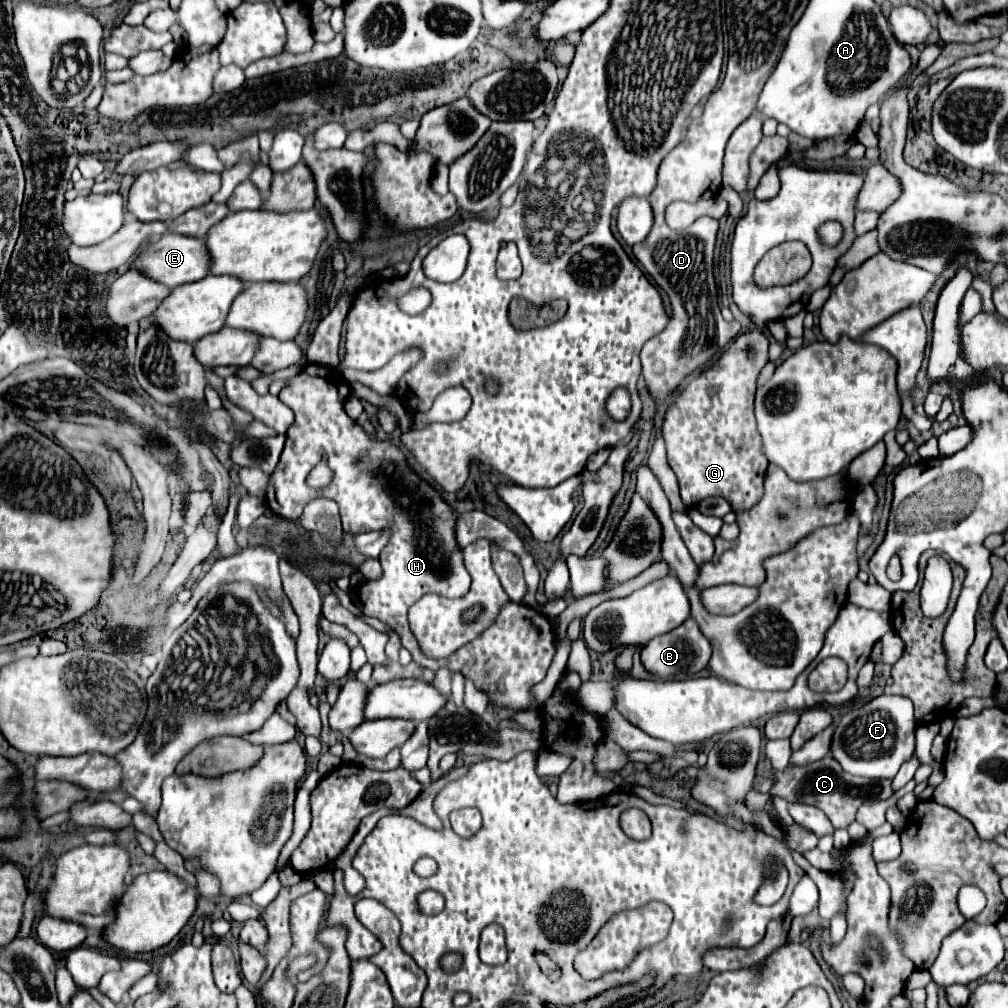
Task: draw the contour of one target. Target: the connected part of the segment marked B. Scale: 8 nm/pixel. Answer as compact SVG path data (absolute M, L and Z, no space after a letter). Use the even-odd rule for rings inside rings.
M687 619L677 629L665 633L665 635L659 635L659 637L651 639L647 645L643 645L641 663L657 679L687 679L687 677L691 677L689 673L699 673L701 669L707 667L709 655L711 655L709 641L705 639L705 635L701 633L697 623L693 619Z

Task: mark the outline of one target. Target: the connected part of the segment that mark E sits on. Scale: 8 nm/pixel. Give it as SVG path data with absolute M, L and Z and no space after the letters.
M165 233L159 241L151 241L151 245L147 245L147 249L139 253L139 257L135 257L131 269L139 269L141 273L147 273L147 277L151 277L153 281L159 281L173 289L175 285L185 285L203 279L209 273L209 265L211 257L207 253L205 241L183 237L177 233Z

